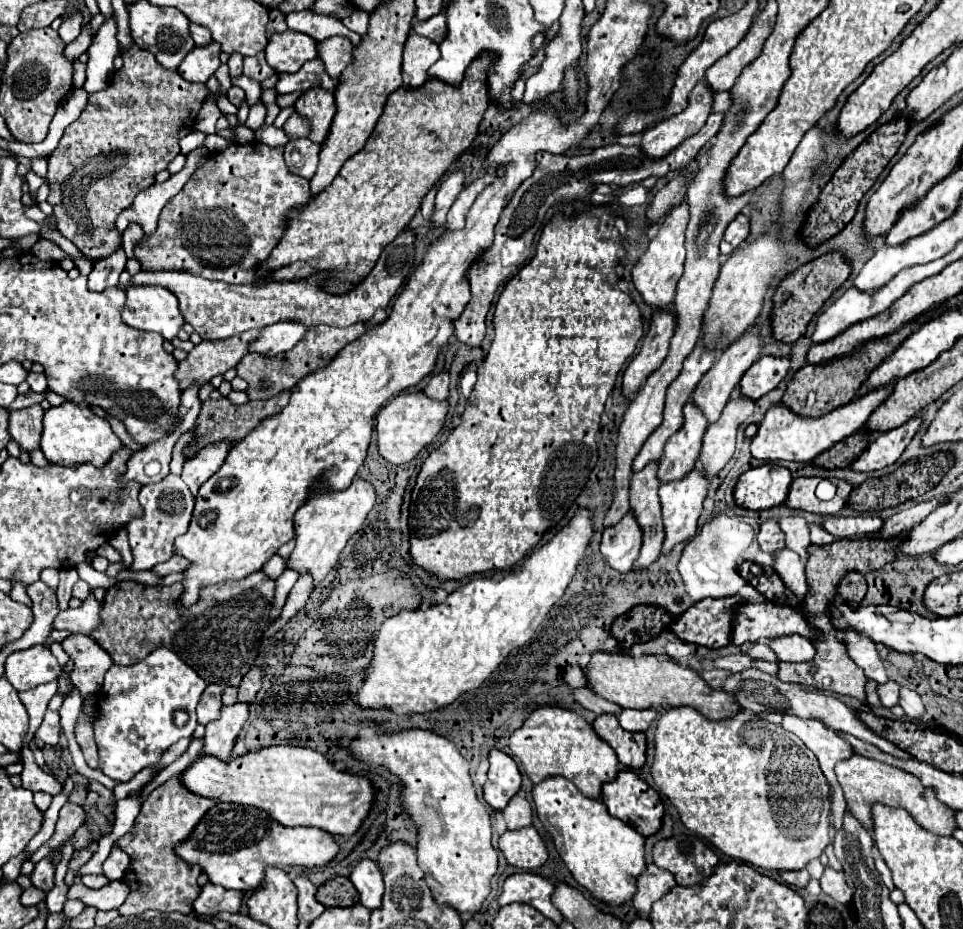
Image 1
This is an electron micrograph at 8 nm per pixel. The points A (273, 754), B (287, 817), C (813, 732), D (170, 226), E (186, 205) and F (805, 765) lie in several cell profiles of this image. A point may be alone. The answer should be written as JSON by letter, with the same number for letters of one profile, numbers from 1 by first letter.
{"A":1,"B":1,"C":2,"D":3,"E":3,"F":4}

